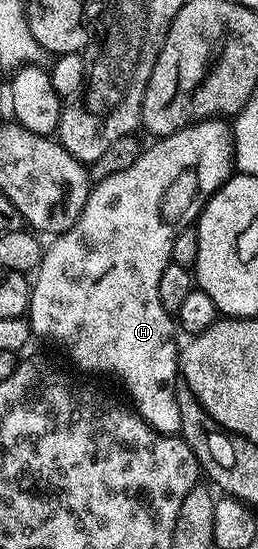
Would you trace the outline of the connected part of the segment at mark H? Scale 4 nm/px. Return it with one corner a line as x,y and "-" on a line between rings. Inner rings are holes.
205,119
203,123
193,123
192,126
175,131
173,135
166,135
155,140
152,148
141,150
138,161
130,165
130,169
122,169
122,173
116,173
106,179
99,180
89,190
88,200
82,209
80,219
68,231
55,236
52,243
47,244
46,250
40,256
40,266
34,272
32,283
32,296
28,306
27,320
32,327
32,334
37,340
53,339
78,366
84,371
97,371
100,375
113,375
124,382
128,395
133,399
134,410
141,419
158,433
163,435
180,435
182,425
182,413
180,402
176,396
176,382
178,379
178,343
176,347
176,335
178,327
173,316
164,308
158,297
158,281
162,281
162,269
172,262
172,242
176,234
183,227
195,224
200,218
200,210
208,204
208,199
216,192
228,176
234,171
234,148
232,145
232,133
229,124
224,119

